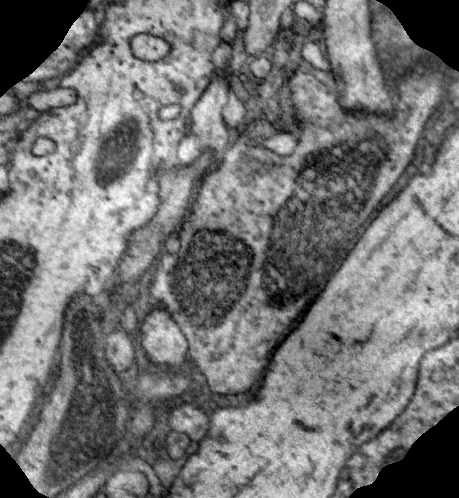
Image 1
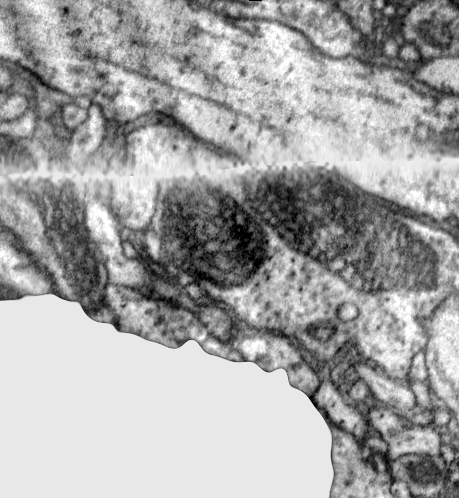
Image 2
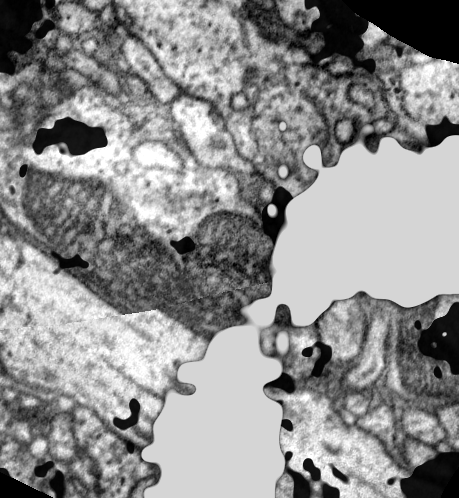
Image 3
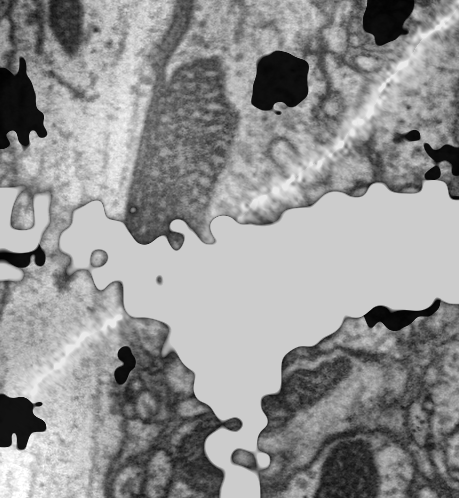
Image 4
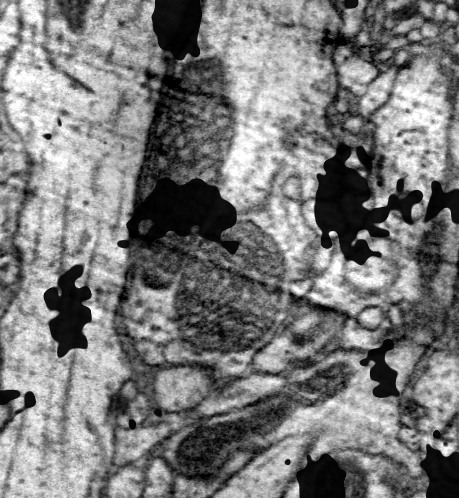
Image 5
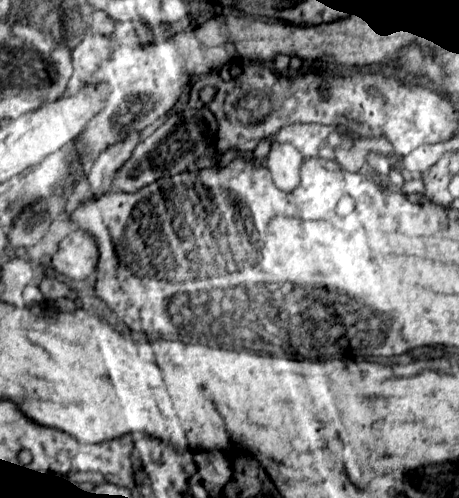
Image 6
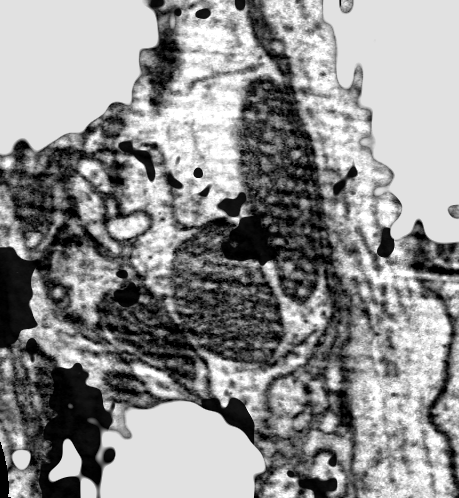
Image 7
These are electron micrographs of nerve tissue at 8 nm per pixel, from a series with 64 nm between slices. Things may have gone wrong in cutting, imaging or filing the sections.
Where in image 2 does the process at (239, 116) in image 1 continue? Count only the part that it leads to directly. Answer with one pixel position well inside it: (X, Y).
(338, 411)

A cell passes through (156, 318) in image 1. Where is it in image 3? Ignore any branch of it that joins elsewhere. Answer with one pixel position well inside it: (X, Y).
(342, 330)

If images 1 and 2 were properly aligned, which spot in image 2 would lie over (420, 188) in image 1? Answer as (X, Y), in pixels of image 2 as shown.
(437, 199)

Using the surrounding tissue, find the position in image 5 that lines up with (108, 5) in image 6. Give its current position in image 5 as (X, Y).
(424, 439)

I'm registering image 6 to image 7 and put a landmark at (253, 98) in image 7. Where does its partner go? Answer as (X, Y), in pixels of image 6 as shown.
(365, 319)

